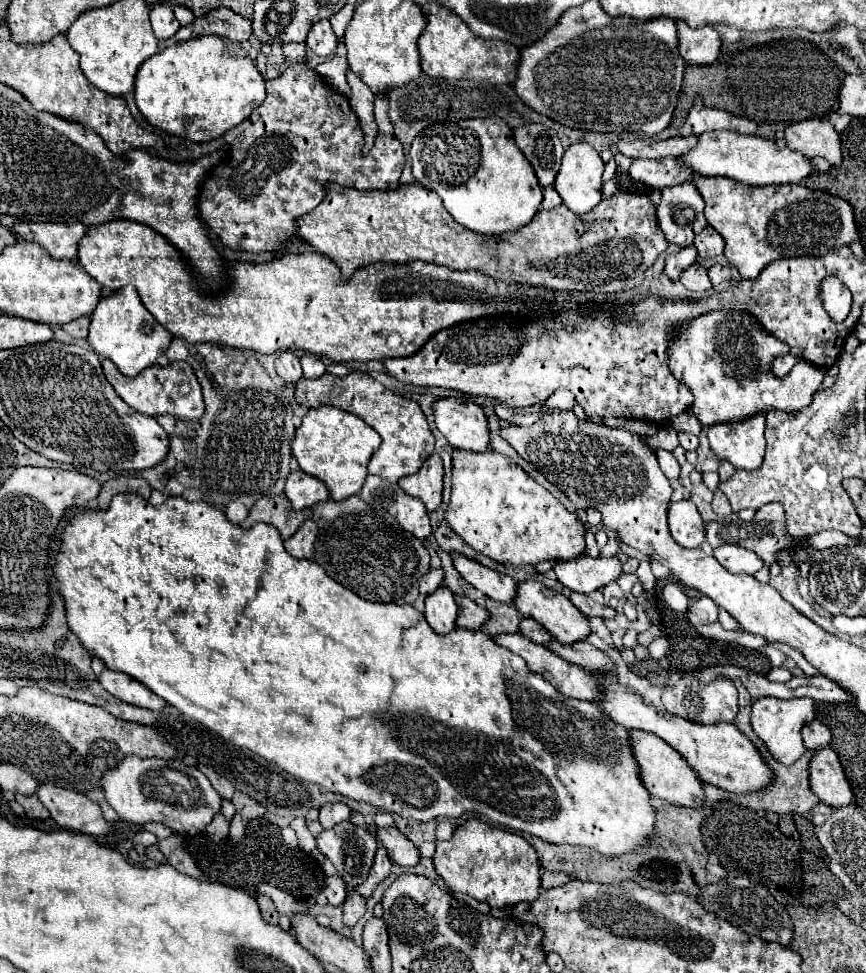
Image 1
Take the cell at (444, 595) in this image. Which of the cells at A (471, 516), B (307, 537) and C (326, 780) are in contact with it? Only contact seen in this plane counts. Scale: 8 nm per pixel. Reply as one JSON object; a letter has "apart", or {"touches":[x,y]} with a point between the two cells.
{"A":"apart","B":"apart","C":{"touches":[433,629]}}

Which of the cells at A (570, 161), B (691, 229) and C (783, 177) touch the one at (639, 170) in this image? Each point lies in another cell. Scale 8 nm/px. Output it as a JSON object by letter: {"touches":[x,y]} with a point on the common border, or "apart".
{"A":"apart","B":{"touches":[676,184]},"C":{"touches":[685,164]}}

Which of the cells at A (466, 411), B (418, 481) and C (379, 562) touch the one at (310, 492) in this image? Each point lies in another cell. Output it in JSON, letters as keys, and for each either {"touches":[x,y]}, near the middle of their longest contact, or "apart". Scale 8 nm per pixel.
{"A":"apart","B":"apart","C":{"touches":[319,502]}}

